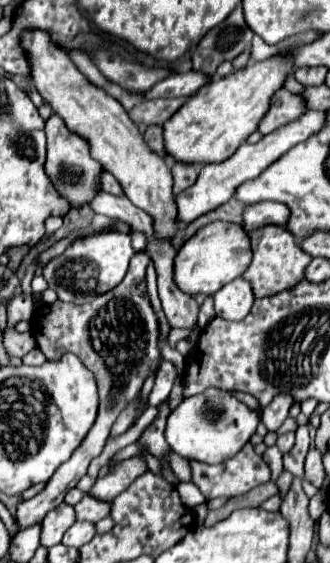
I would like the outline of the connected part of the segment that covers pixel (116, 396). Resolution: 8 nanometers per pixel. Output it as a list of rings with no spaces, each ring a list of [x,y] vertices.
[[[140,251],[132,257],[126,277],[112,291],[96,297],[88,305],[68,305],[64,301],[56,301],[46,309],[36,311],[34,317],[34,339],[42,349],[46,359],[62,357],[66,351],[76,353],[80,361],[96,373],[98,391],[100,391],[100,409],[94,427],[82,441],[82,445],[72,453],[72,457],[56,469],[46,487],[32,497],[30,501],[22,501],[18,505],[18,525],[28,527],[40,523],[48,511],[64,501],[64,495],[76,487],[76,483],[86,475],[88,465],[94,457],[98,457],[104,449],[104,441],[110,435],[110,427],[136,393],[140,393],[142,383],[148,375],[152,375],[158,367],[158,319],[152,311],[148,293],[146,293],[146,265],[150,255]]]

